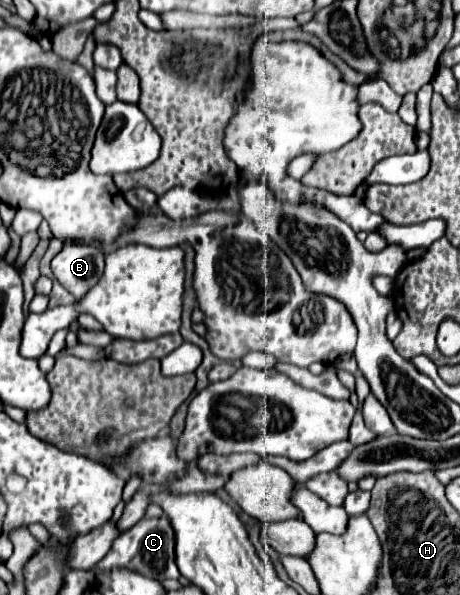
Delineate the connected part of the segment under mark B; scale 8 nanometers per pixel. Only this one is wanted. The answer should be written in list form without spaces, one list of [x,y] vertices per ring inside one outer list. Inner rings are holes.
[[[65,246],[53,260],[51,270],[57,282],[73,296],[81,298],[103,274],[105,254],[91,246]]]

